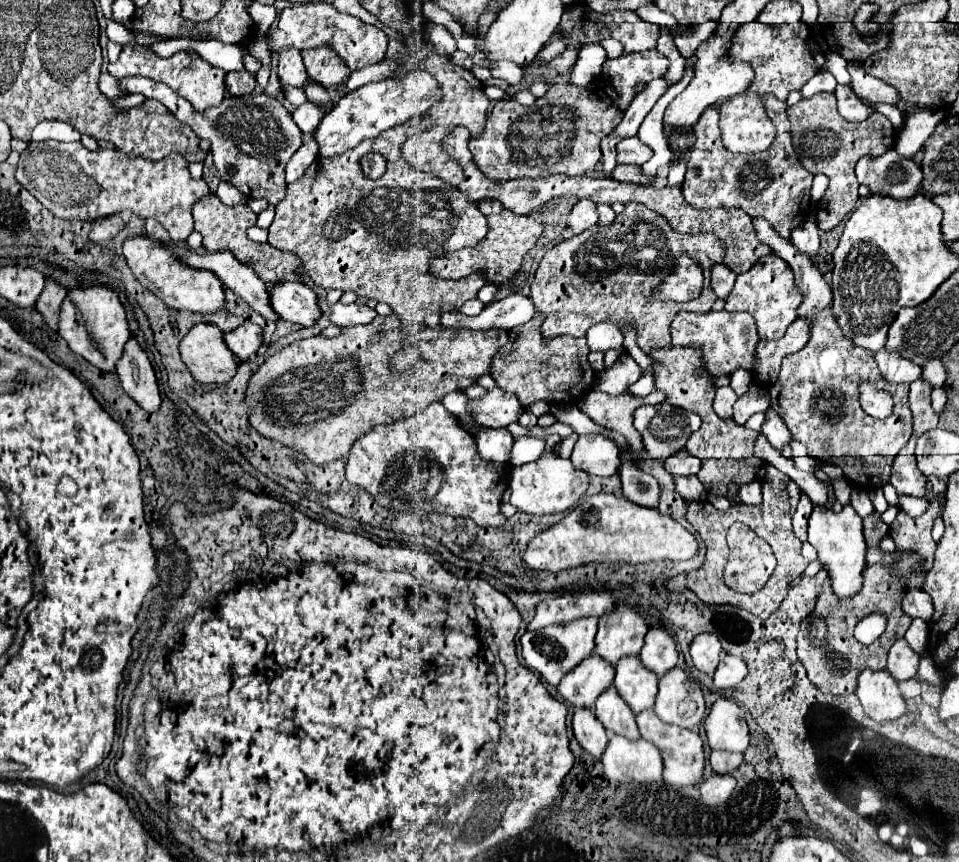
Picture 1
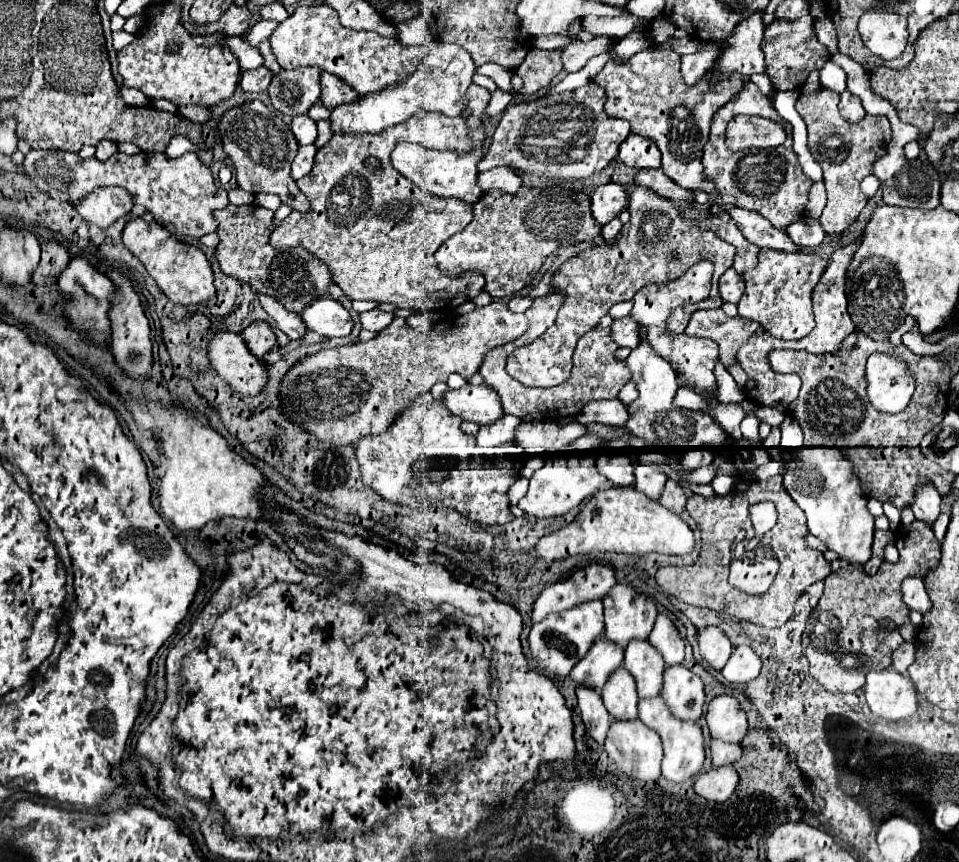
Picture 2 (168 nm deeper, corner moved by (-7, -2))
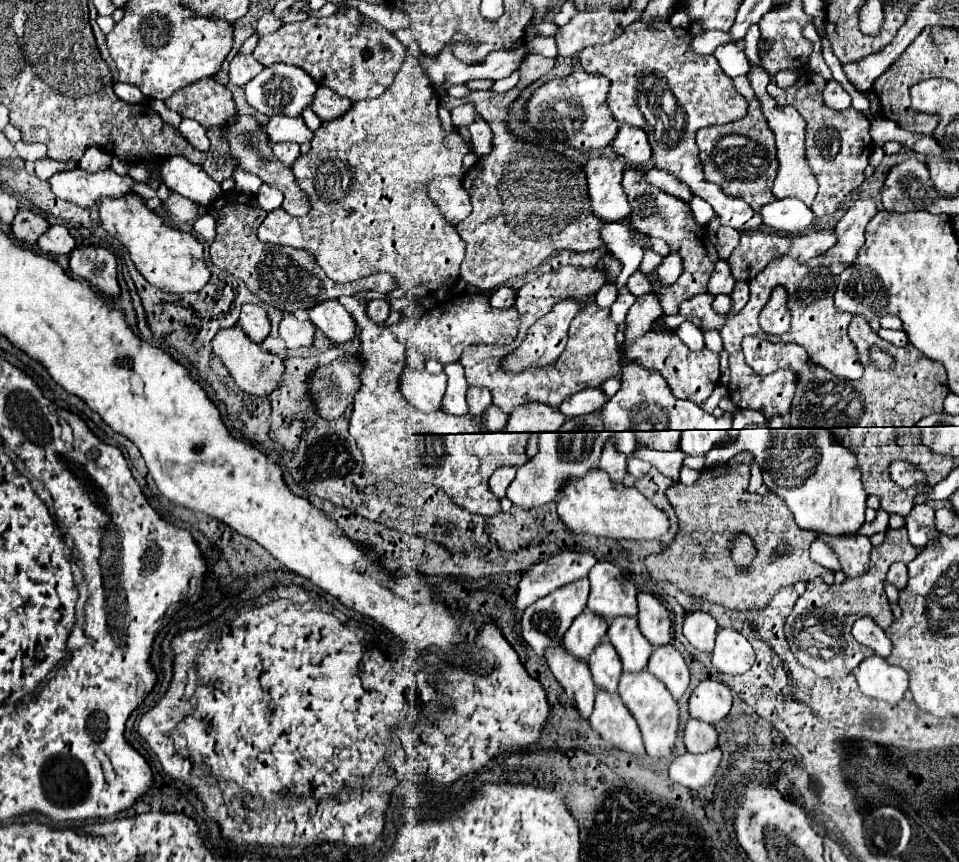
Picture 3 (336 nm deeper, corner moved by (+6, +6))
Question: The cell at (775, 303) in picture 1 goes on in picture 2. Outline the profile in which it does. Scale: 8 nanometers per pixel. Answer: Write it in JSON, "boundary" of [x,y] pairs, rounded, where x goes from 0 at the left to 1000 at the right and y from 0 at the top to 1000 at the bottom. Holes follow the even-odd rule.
{"boundary":[[[795,288],[790,295],[790,309],[780,313],[776,320],[778,339],[770,350],[770,362],[774,369],[790,374],[807,392],[834,394],[849,381],[847,364],[847,336],[861,313],[863,302],[853,295],[840,292],[813,292]]]}

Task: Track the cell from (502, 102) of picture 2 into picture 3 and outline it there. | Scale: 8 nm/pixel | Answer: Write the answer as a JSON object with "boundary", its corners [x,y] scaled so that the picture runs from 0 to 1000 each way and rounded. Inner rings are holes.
{"boundary":[[[485,118],[485,121],[474,123],[474,125],[470,128],[472,146],[474,146],[474,148],[481,148],[481,151],[489,148],[489,142],[491,142],[491,139],[495,139],[495,135],[497,135],[497,130],[495,130],[493,118]],[[477,137],[479,137],[479,139],[477,139]]]}

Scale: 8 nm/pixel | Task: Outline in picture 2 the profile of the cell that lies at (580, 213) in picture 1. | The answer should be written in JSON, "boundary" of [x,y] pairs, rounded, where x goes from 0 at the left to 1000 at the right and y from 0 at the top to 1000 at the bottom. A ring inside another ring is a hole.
{"boundary":[[[632,211],[624,216],[617,225],[617,248],[624,260],[634,260],[642,253],[655,237],[655,220],[644,211]]]}

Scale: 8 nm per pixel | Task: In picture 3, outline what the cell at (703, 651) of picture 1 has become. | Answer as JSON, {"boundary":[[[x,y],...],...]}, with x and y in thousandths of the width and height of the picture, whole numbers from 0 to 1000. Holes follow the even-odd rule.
{"boundary":[[[721,710],[714,715],[712,735],[727,754],[741,759],[746,747],[746,735],[748,735],[748,722],[743,715],[735,710]]]}

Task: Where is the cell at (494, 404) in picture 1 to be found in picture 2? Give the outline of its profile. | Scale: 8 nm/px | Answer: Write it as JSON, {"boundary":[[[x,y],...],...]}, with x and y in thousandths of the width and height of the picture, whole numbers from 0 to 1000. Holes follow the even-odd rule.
{"boundary":[[[484,448],[478,452],[465,452],[463,462],[459,464],[465,476],[482,487],[496,490],[496,492],[513,492],[523,485],[526,476],[521,462],[509,448]]]}

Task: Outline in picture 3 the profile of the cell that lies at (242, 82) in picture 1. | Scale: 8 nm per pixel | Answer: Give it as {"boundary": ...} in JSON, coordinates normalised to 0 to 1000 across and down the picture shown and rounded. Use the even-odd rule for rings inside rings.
{"boundary":[[[247,63],[243,70],[241,70],[241,81],[239,81],[239,90],[245,100],[255,100],[260,93],[264,93],[276,77],[270,74],[262,63],[260,65],[253,65],[253,63]]]}

